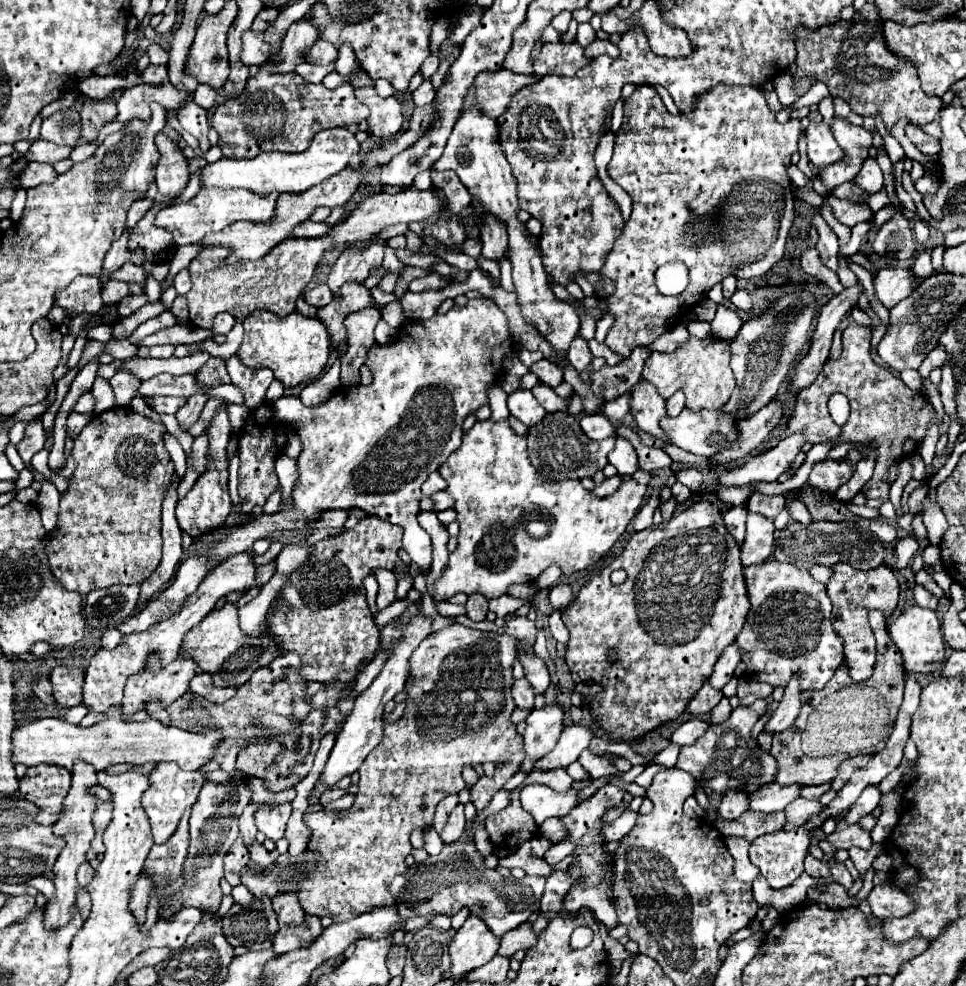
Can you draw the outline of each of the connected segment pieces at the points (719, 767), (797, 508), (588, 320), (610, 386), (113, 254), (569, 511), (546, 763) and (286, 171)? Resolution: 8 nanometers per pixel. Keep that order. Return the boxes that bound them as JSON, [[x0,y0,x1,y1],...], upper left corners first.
[[677,699,777,797],[787,499,811,525],[579,315,596,341],[591,347,651,401],[101,229,144,283],[433,385,647,605],[535,725,595,769],[203,127,359,193]]

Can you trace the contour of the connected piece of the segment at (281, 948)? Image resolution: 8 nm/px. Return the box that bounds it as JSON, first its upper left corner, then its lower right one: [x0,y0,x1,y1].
[273,915,323,953]

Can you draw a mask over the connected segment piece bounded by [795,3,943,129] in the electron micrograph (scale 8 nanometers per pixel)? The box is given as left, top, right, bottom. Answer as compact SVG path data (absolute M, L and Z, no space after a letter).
M865 3L849 23L841 21L817 29L805 29L803 25L797 27L795 47L795 77L815 75L829 87L833 97L845 99L859 115L881 117L887 129L891 129L901 117L909 119L917 127L923 127L931 123L943 107L941 97L927 95L921 89L917 67L909 59L889 51L883 35L883 21L875 5Z

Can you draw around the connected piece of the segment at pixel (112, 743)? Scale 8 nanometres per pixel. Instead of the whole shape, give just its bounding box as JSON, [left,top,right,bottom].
[13,717,223,771]

